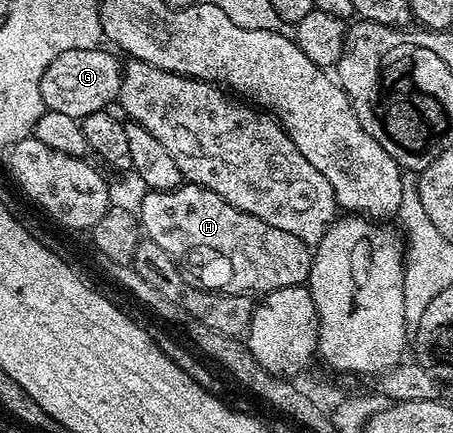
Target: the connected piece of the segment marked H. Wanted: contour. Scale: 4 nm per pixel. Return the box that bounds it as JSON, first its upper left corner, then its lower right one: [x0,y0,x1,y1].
[136,184,312,294]

